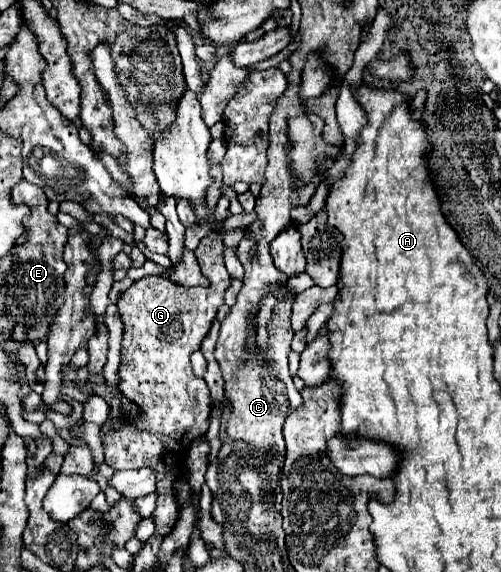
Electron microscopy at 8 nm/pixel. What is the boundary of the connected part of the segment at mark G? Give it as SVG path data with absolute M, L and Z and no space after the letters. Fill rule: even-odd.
M207 233L199 247L195 249L197 261L201 265L203 275L209 279L207 287L181 287L175 285L173 281L169 281L167 277L143 277L139 281L135 281L117 301L119 313L121 313L121 321L125 325L123 331L123 349L121 349L121 367L119 367L119 389L121 393L133 401L139 409L141 409L141 417L137 421L127 421L125 427L121 427L119 431L107 433L103 437L103 447L105 447L105 461L115 467L117 471L121 469L137 469L137 467L151 467L157 471L157 507L153 511L155 517L155 533L159 535L167 535L175 521L177 521L177 503L175 503L175 495L173 495L173 481L177 479L169 469L165 469L163 465L163 455L169 453L177 453L177 455L185 455L189 443L197 437L203 437L207 433L209 427L209 413L211 413L211 395L209 395L209 387L205 383L205 379L199 379L193 375L191 371L191 361L189 355L193 351L199 349L203 337L207 335L217 309L223 305L223 295L231 283L231 275L225 267L223 261L223 243L219 233Z

